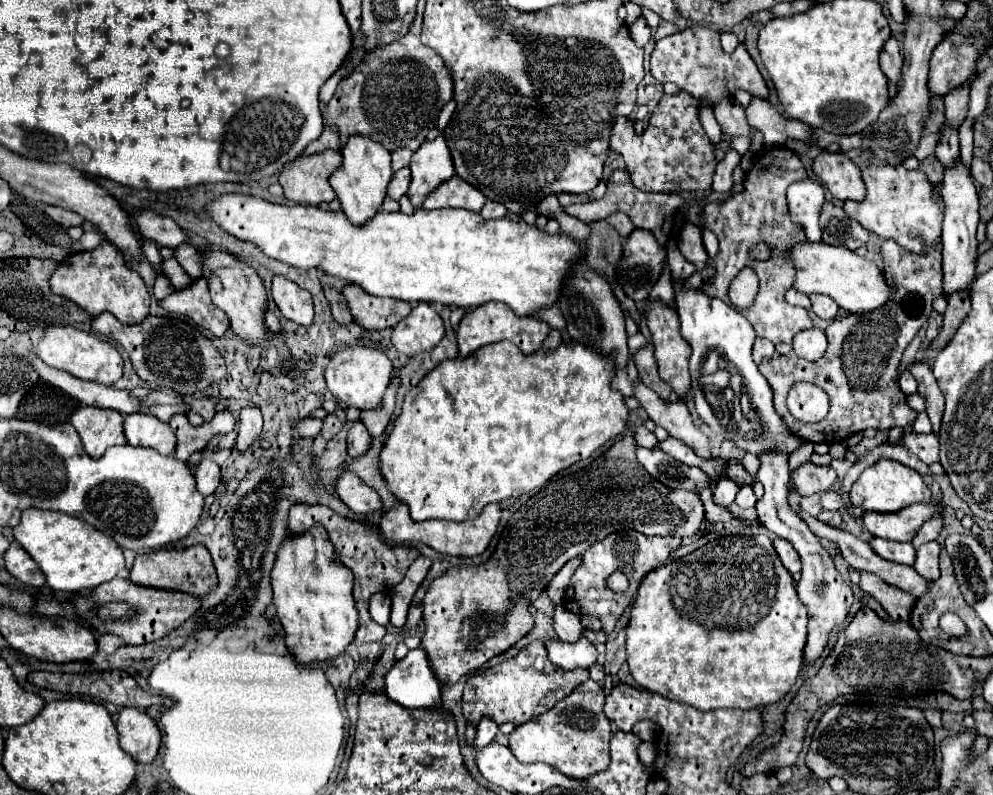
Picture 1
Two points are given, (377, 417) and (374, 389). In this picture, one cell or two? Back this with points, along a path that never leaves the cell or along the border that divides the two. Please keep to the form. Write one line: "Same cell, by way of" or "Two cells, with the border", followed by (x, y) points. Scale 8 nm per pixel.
Two cells, with the border (361, 411), (379, 407), (387, 389), (390, 387), (391, 381), (398, 374)

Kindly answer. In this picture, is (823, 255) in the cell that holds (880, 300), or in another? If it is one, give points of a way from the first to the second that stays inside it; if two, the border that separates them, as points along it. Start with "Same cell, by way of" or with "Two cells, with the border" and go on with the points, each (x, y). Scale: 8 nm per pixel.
Same cell, by way of (852, 283), (831, 257)

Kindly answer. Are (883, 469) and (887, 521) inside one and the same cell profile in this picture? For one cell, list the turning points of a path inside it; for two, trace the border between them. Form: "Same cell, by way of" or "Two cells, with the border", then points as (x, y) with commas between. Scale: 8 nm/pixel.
Two cells, with the border (867, 511), (895, 512), (907, 507), (907, 505), (929, 501), (931, 492), (924, 478)

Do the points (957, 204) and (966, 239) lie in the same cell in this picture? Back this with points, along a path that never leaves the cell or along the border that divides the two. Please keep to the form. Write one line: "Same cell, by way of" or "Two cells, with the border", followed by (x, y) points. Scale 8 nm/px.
Same cell, by way of (965, 236)

